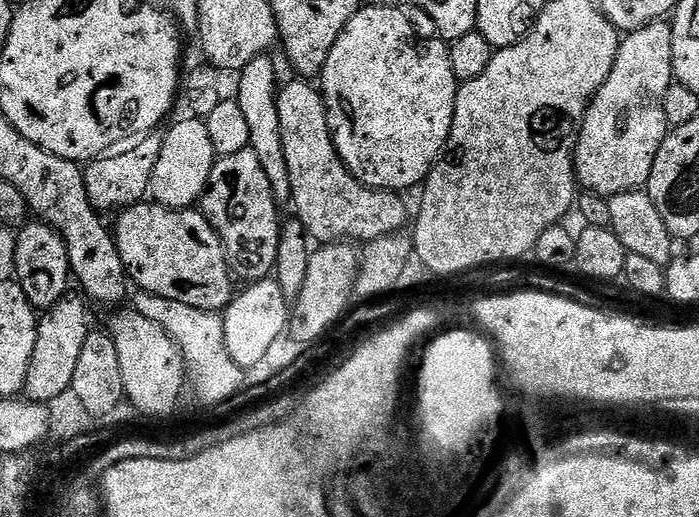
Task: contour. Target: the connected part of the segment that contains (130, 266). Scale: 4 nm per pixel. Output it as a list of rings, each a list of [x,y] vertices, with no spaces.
[[[141,202],[121,212],[116,228],[114,224],[116,245],[131,279],[136,279],[143,291],[207,312],[227,309],[234,299],[234,276],[224,244],[203,211],[173,210],[155,202]]]

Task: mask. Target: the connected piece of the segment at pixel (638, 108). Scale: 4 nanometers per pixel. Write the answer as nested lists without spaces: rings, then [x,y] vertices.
[[[671,23],[648,24],[637,32],[627,33],[621,39],[614,70],[593,98],[584,125],[578,129],[580,142],[574,146],[576,172],[579,183],[585,189],[611,198],[623,192],[635,192],[647,185],[650,174],[654,170],[654,158],[658,158],[658,150],[670,131],[664,99],[666,90],[673,82]]]

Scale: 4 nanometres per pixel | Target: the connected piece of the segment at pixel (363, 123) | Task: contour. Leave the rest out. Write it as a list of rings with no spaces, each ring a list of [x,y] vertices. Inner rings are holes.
[[[361,7],[338,34],[326,62],[322,95],[328,110],[328,128],[340,160],[367,188],[403,193],[403,188],[423,185],[432,173],[452,134],[458,81],[443,39],[420,40],[412,20],[400,8]]]

